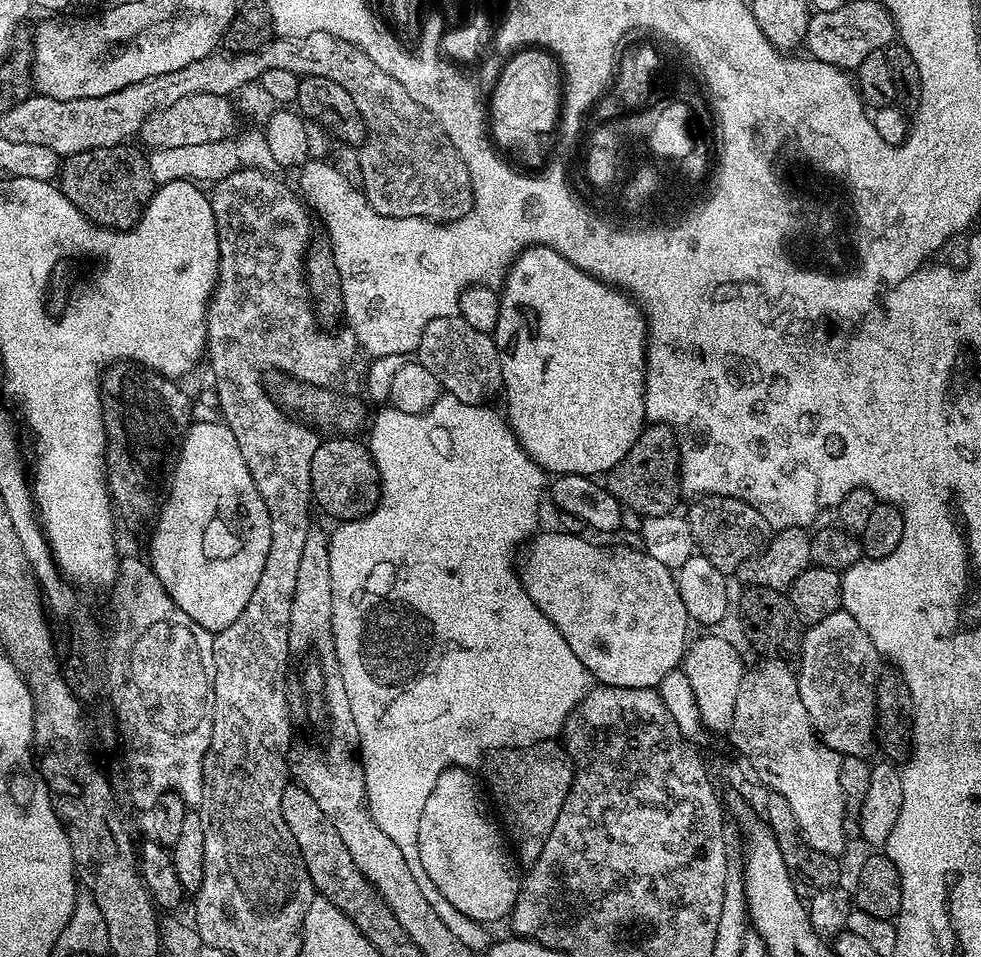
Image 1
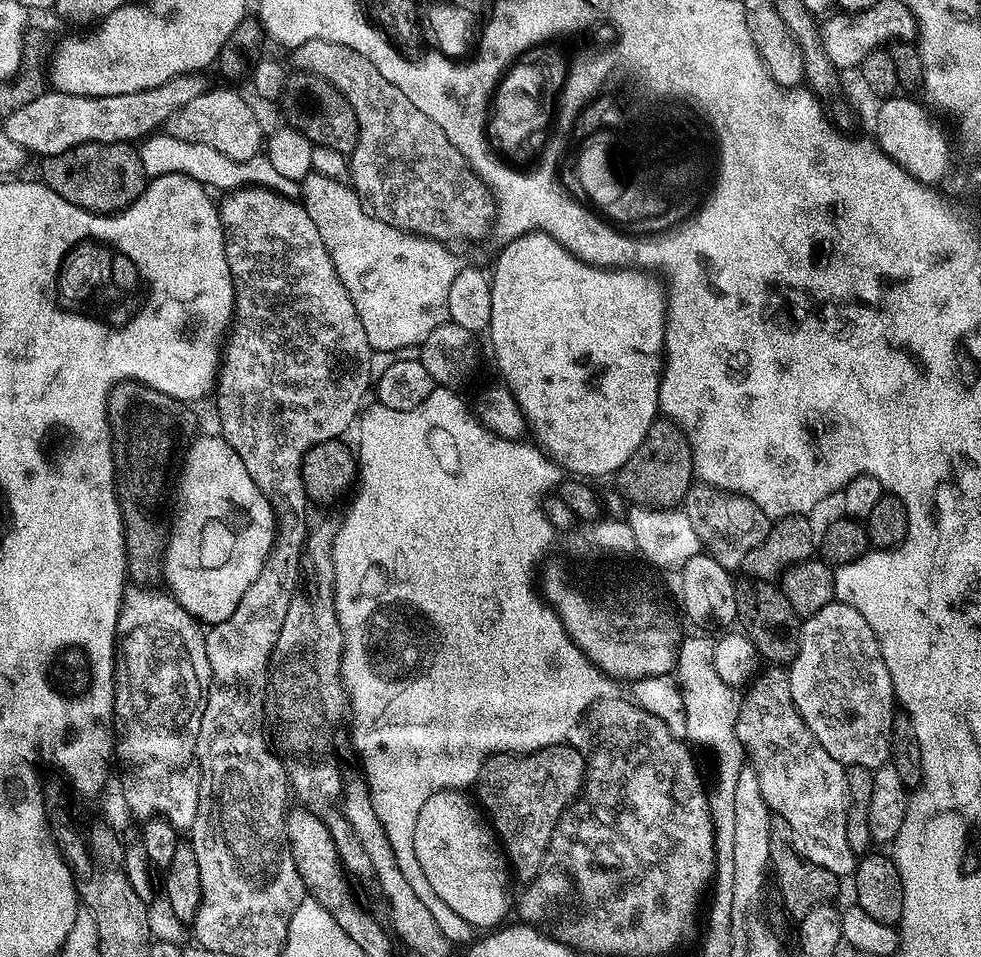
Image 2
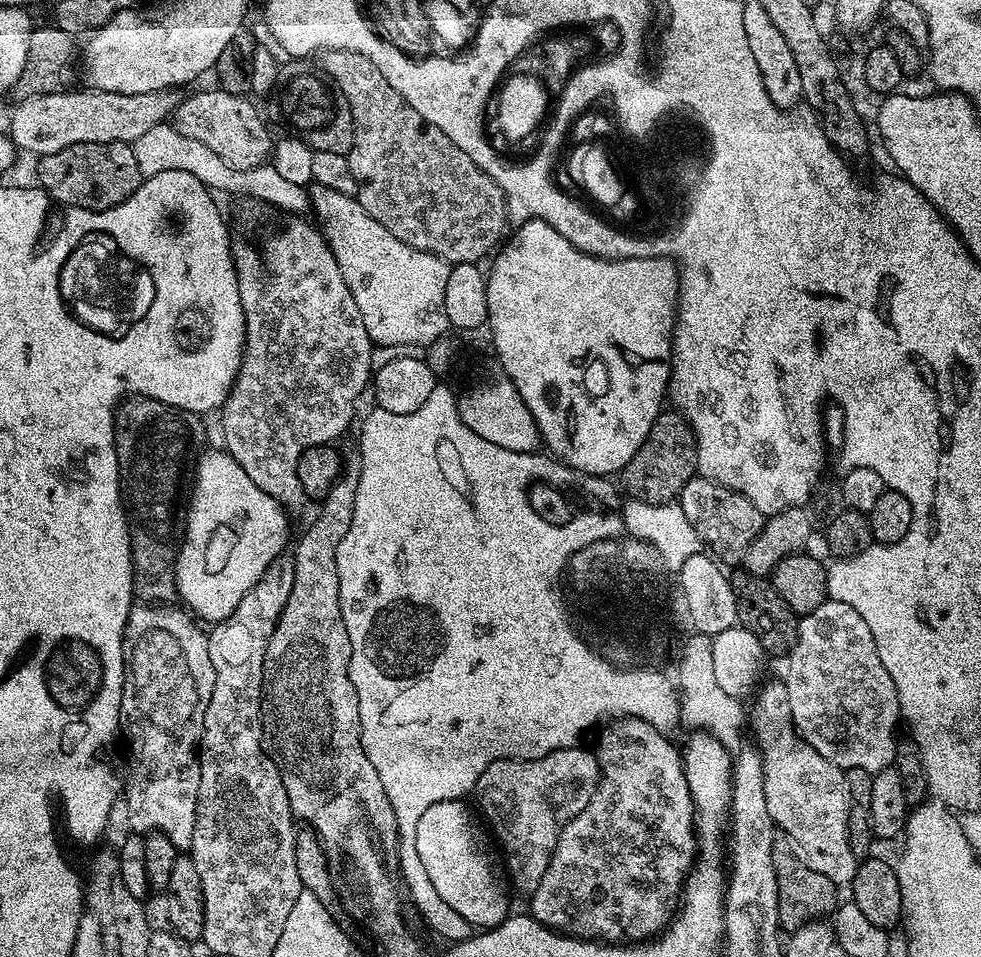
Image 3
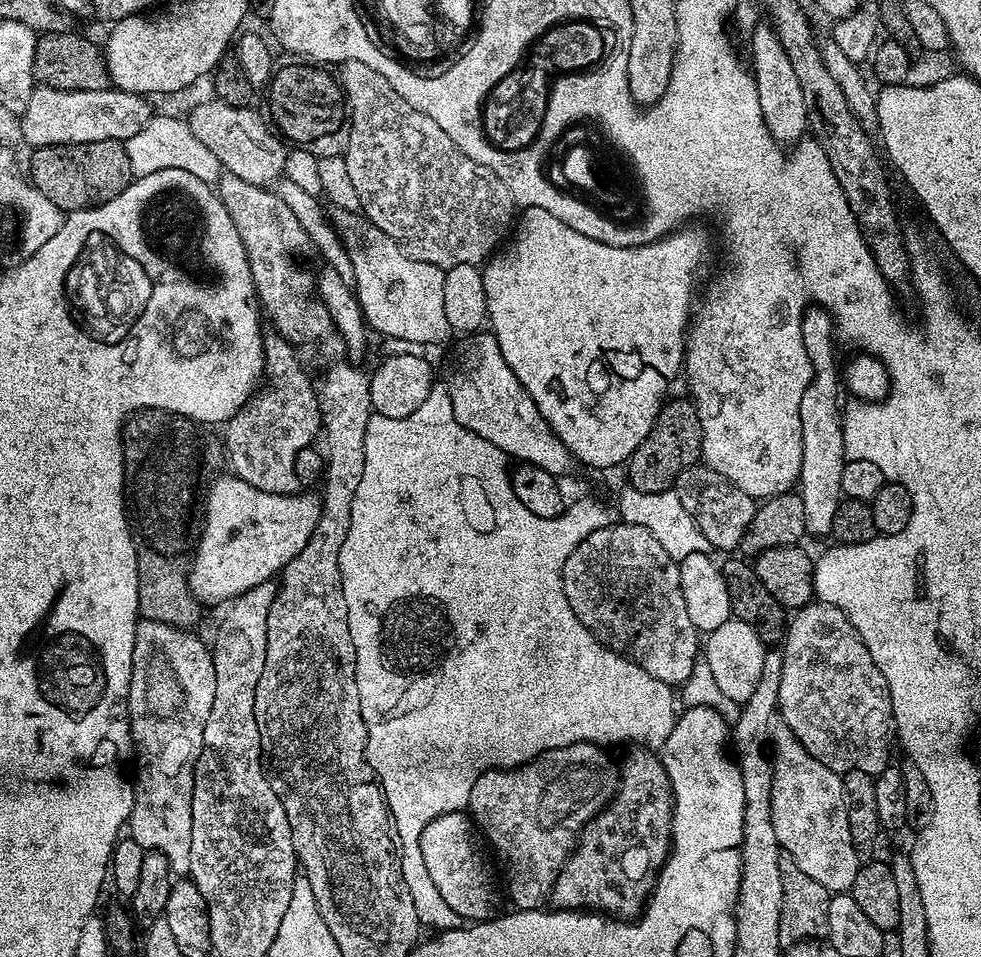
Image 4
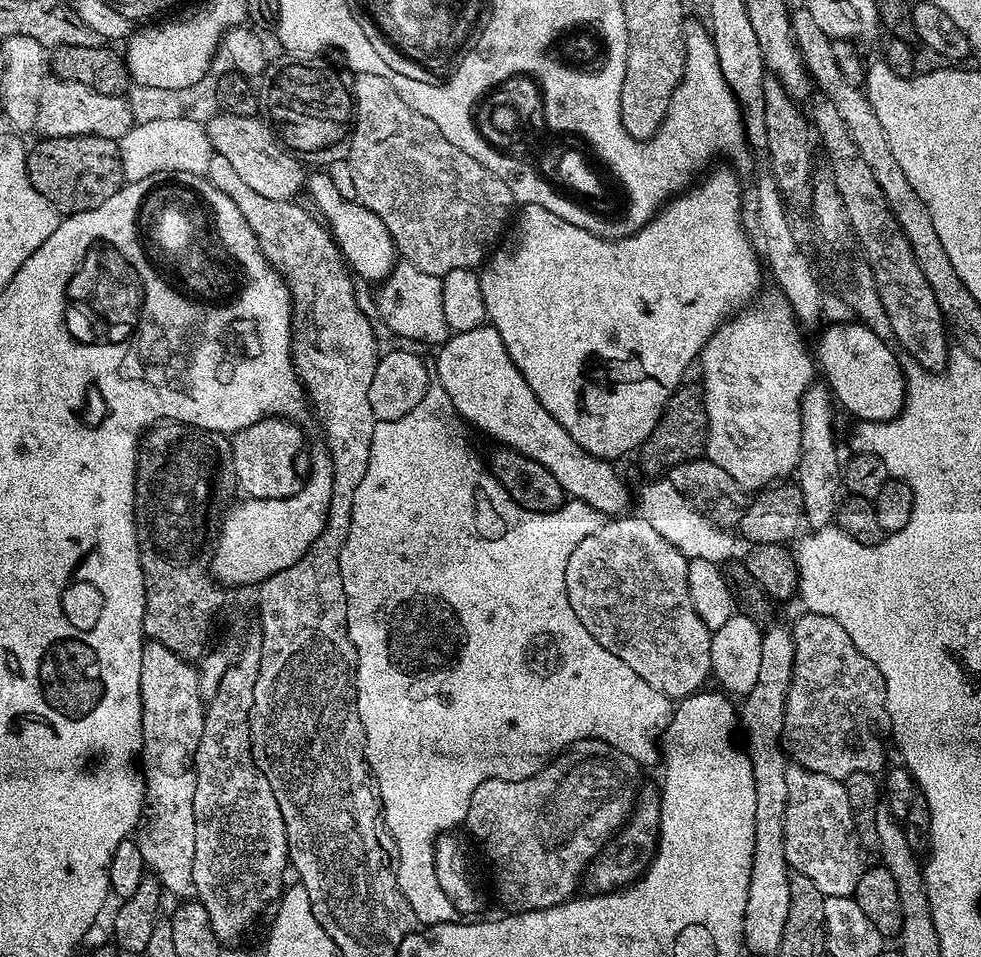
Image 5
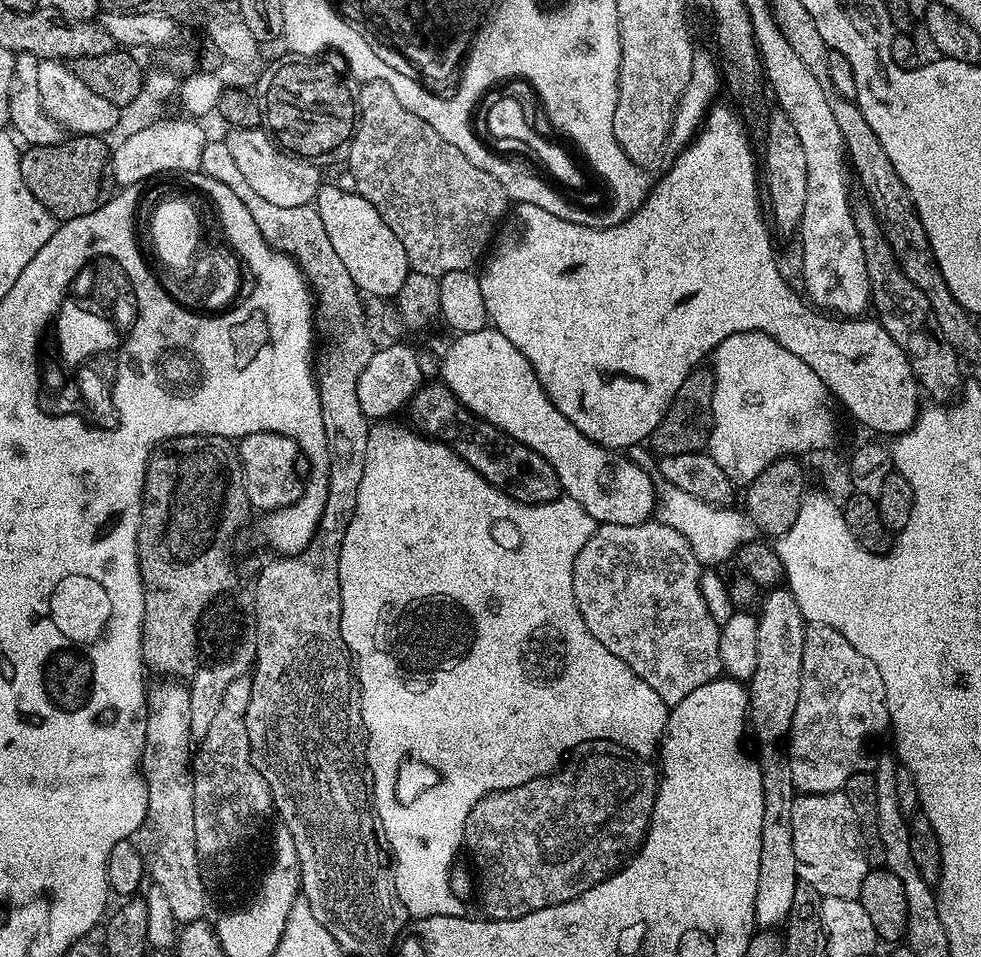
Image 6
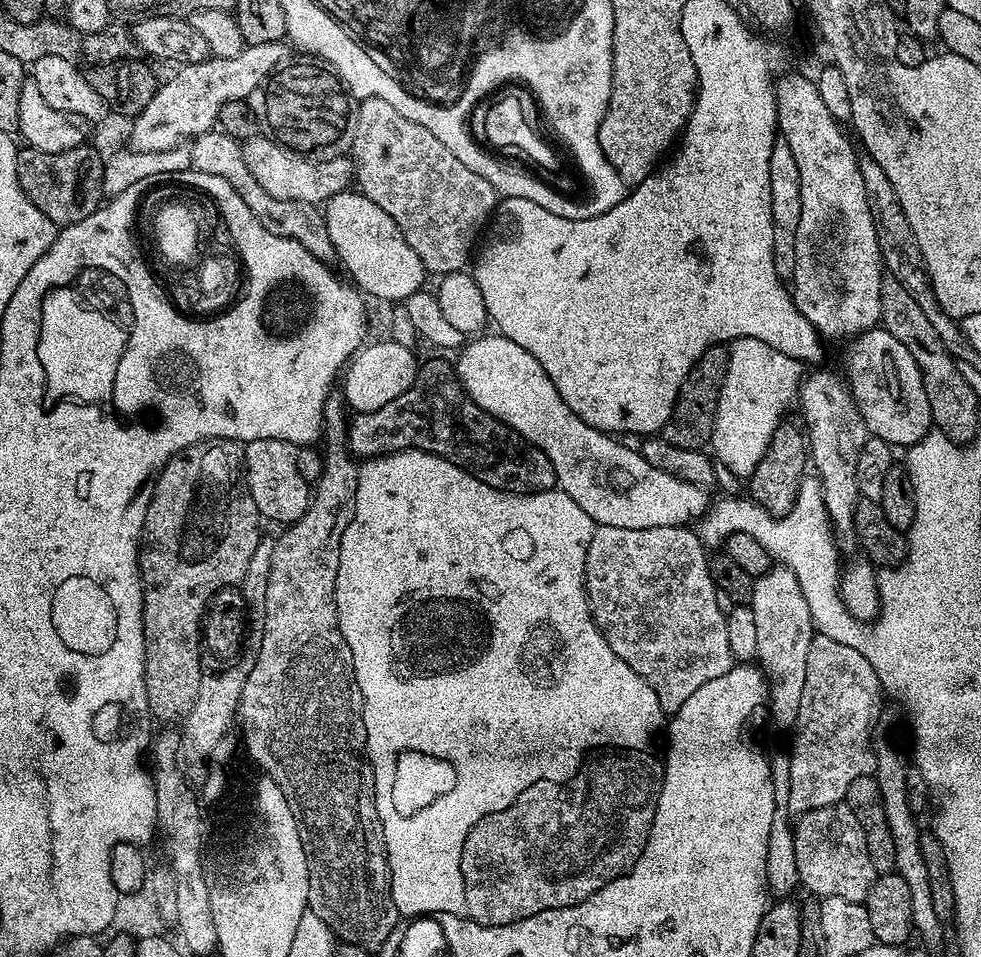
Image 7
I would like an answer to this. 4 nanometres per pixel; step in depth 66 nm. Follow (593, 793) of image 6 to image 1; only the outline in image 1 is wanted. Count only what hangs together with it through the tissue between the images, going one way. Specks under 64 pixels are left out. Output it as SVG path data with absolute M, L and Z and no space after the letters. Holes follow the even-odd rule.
M555 739L541 740L525 748L502 748L491 753L483 768L488 779L486 792L498 813L499 823L511 837L510 844L519 863L530 866L542 854L542 846L546 846L546 838L550 838L550 830L558 822L558 810L562 810L566 794L570 794L573 770L568 751Z

